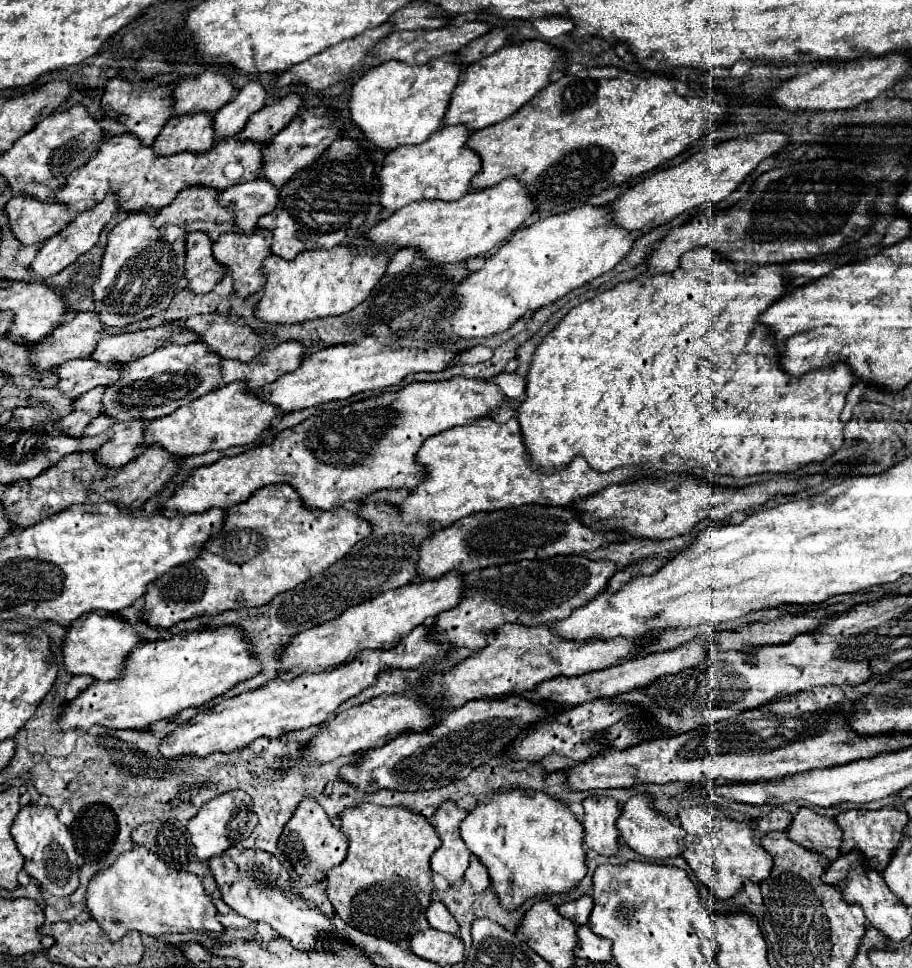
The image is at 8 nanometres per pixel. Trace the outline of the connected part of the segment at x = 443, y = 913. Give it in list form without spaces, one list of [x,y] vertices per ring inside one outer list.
[[[432,901],[428,911],[426,911],[426,917],[430,921],[430,927],[434,927],[438,931],[444,931],[444,933],[452,933],[452,935],[458,933],[458,923],[452,917],[452,913],[446,909],[444,903]]]

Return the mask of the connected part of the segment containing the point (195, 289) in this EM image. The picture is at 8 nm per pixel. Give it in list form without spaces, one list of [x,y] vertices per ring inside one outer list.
[[[202,231],[188,233],[186,237],[186,271],[188,289],[192,293],[210,293],[224,277],[224,267],[212,255],[212,241]]]

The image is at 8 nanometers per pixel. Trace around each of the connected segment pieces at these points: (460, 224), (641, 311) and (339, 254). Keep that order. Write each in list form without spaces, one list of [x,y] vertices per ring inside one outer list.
[[[514,177],[502,183],[472,191],[458,201],[416,201],[400,211],[392,213],[388,219],[374,225],[366,239],[370,239],[378,249],[418,249],[424,259],[434,263],[460,263],[478,255],[488,253],[498,247],[534,213],[536,205],[516,183]]]
[[[702,247],[688,251],[682,257],[680,267],[672,273],[650,275],[620,283],[614,289],[600,293],[594,299],[574,307],[558,323],[558,327],[554,327],[536,347],[534,359],[526,373],[526,399],[518,407],[516,419],[520,423],[522,439],[526,443],[528,465],[538,473],[554,473],[564,469],[576,455],[580,455],[596,471],[610,471],[612,467],[626,467],[626,465],[646,467],[648,471],[640,471],[636,475],[646,479],[658,479],[660,475],[664,477],[668,473],[686,473],[692,469],[704,469],[714,475],[732,475],[736,479],[742,479],[760,473],[792,473],[810,463],[824,463],[830,455],[834,455],[842,447],[844,423],[840,421],[840,411],[846,403],[846,393],[854,385],[854,377],[844,363],[810,371],[800,379],[792,379],[788,373],[780,369],[778,363],[780,359],[774,351],[774,339],[770,337],[768,331],[764,331],[764,327],[758,325],[758,315],[776,299],[780,299],[784,293],[786,293],[784,265],[758,265],[744,271],[740,265],[732,261],[718,259],[709,247]]]
[[[350,247],[304,251],[294,261],[270,255],[264,259],[264,293],[254,307],[254,317],[264,323],[294,325],[322,317],[336,317],[364,301],[388,267],[386,253],[358,253]]]

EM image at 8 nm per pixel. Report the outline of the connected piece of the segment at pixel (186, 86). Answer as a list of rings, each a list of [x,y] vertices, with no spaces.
[[[206,67],[196,79],[182,81],[174,87],[174,115],[192,115],[192,113],[216,113],[226,105],[234,93],[228,77],[222,73],[222,67]]]

